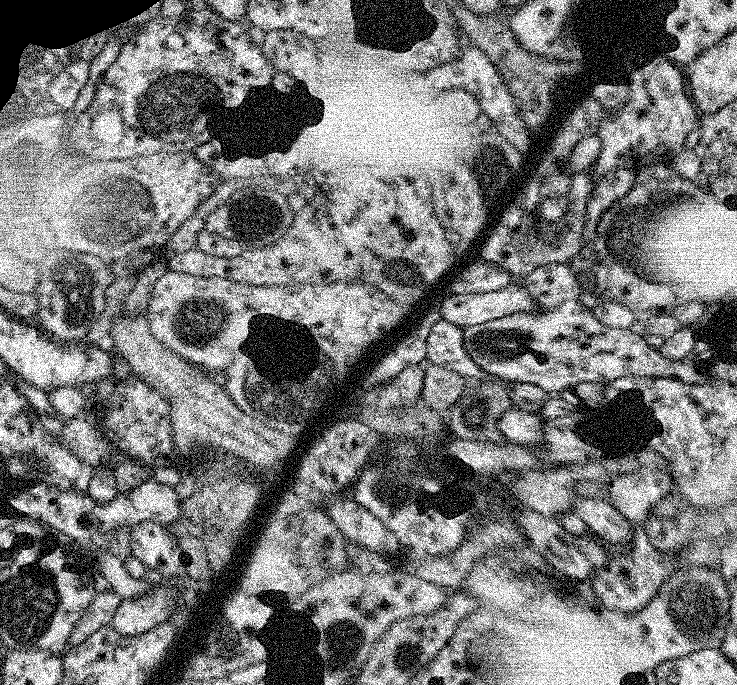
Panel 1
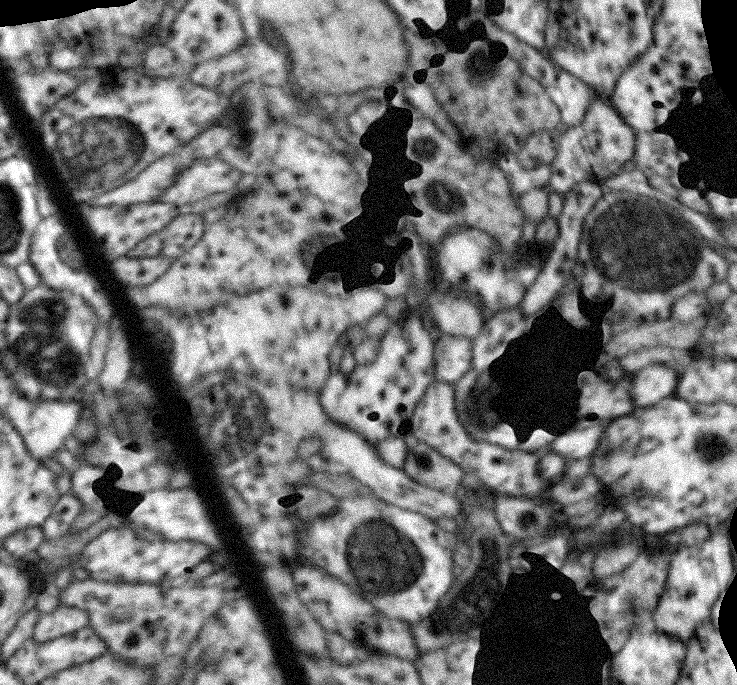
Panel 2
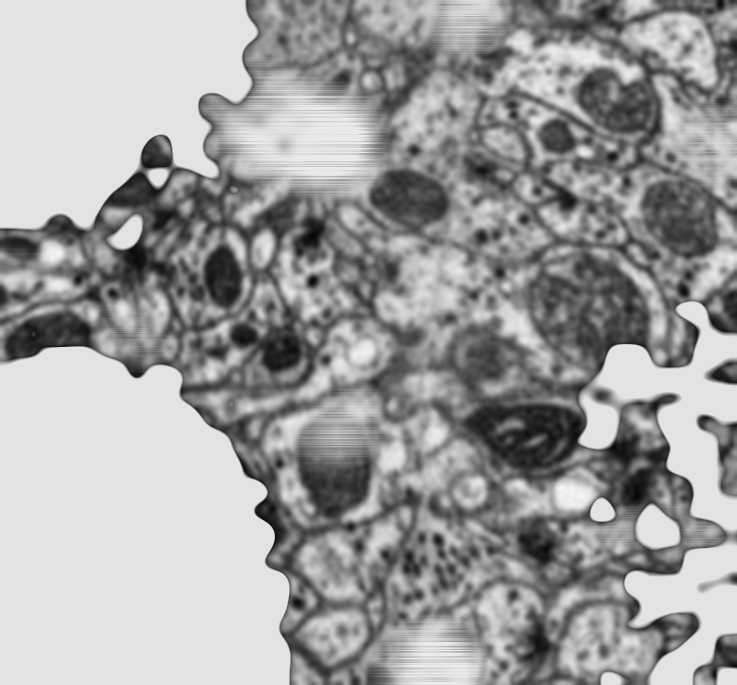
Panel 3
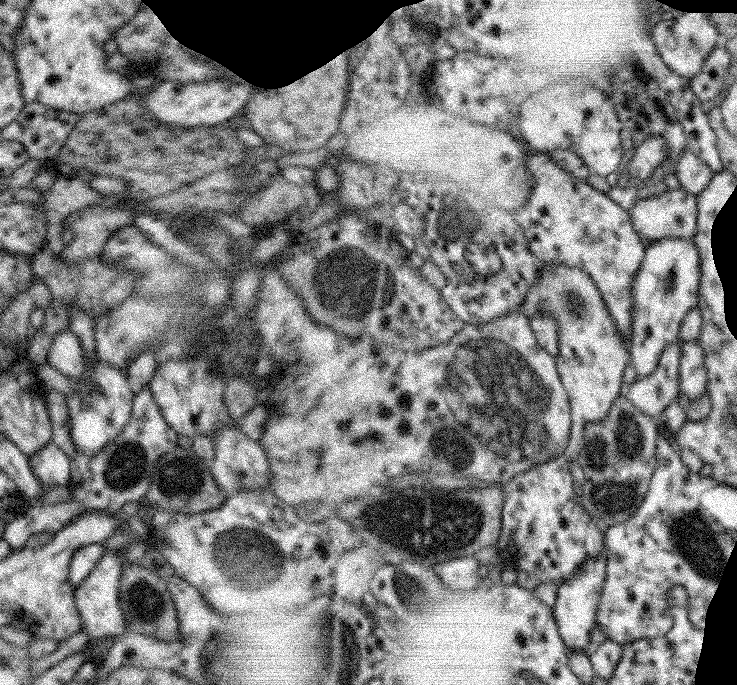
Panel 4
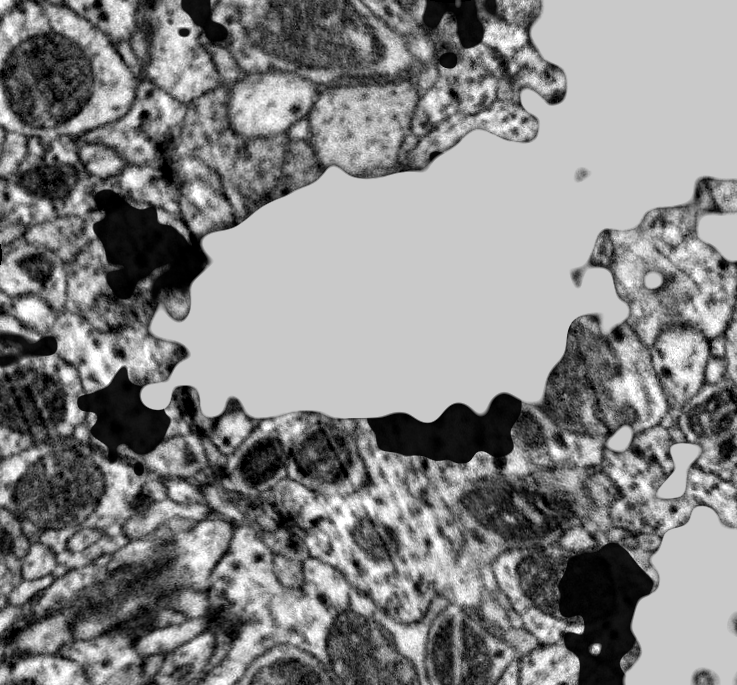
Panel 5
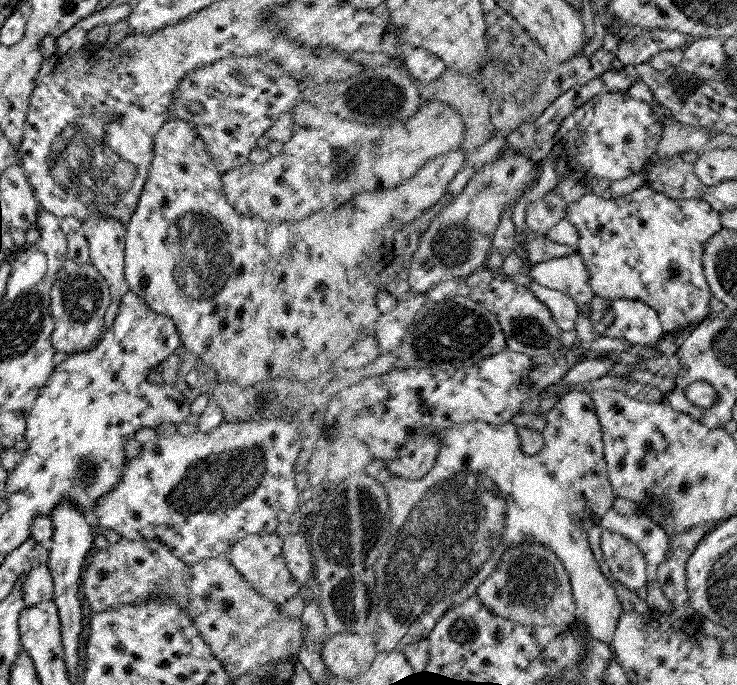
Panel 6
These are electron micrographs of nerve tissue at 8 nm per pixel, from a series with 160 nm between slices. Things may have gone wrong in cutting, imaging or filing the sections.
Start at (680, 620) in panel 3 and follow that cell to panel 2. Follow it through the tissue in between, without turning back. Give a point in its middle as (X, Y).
(65, 621)

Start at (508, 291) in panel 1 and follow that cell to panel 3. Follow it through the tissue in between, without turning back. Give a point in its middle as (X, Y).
(261, 248)

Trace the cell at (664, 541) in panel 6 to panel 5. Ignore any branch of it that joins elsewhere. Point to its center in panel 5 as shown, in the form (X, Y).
(158, 640)

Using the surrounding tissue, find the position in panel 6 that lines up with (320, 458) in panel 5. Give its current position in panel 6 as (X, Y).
(471, 333)

